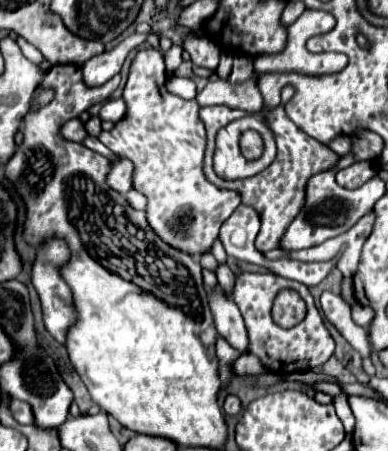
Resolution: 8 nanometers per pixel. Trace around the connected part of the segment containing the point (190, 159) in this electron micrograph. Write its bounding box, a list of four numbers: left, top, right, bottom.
[98,48,240,264]

